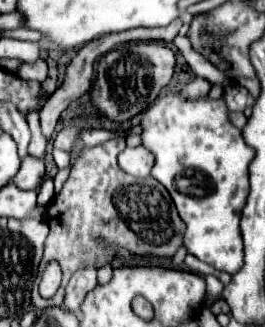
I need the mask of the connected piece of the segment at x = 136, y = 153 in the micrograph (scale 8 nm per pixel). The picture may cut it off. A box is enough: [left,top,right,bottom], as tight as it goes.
[118,146,154,178]

